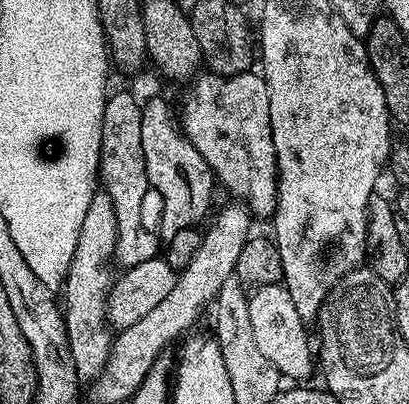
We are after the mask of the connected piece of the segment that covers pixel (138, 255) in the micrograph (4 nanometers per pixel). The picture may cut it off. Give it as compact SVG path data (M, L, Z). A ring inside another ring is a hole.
M128 91L111 93L104 104L102 117L102 151L98 161L97 177L101 189L110 197L118 217L118 248L116 262L122 268L140 264L155 257L160 250L160 238L142 223L142 205L150 190L150 181L144 168L144 148L140 144L140 116L142 107Z

